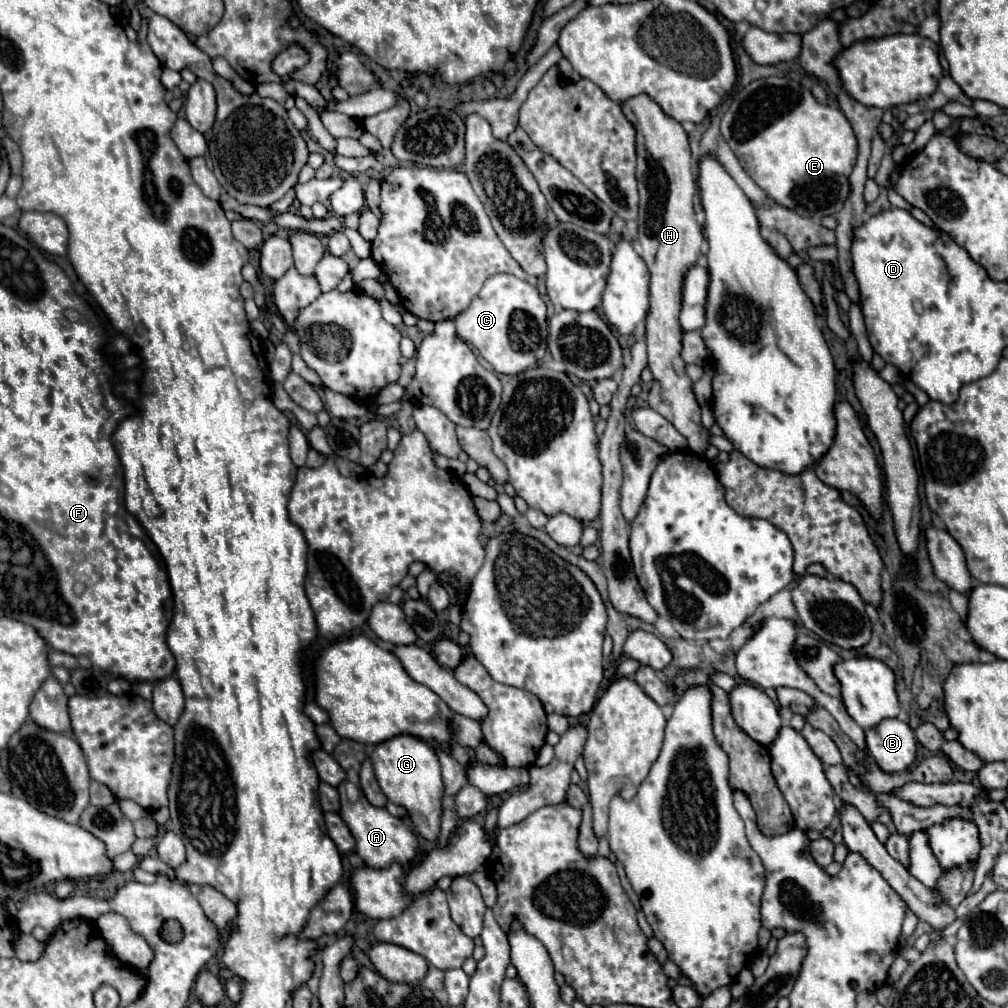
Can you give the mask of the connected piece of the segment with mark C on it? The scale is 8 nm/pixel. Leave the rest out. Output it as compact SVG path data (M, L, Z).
M511 274L491 276L469 308L455 316L457 336L475 346L479 354L501 374L517 374L537 366L547 350L545 302L537 288Z

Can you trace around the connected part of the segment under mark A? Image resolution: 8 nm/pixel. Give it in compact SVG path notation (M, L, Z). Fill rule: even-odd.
M339 784L337 790L339 790L339 796L341 796L339 816L349 826L349 830L355 838L355 850L365 860L367 866L385 868L391 862L399 862L399 864L405 866L405 864L411 864L417 858L419 846L417 846L417 840L415 840L415 834L401 818L391 816L385 808L375 808L373 804L367 802L367 798L363 794L359 796L357 802L351 802L345 794L345 784Z

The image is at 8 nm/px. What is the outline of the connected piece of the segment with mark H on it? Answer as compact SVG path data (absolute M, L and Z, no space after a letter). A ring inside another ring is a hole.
M647 94L633 96L621 102L625 118L637 132L637 184L639 184L639 244L643 248L651 282L649 282L649 314L647 314L647 354L649 370L653 372L653 384L649 390L649 406L667 418L693 446L695 454L703 454L707 448L709 430L701 426L699 404L693 396L693 382L685 374L685 362L679 356L681 334L677 316L681 304L681 282L689 266L693 266L701 254L703 234L695 220L693 196L695 182L691 174L691 152L683 126L667 116L655 100Z

